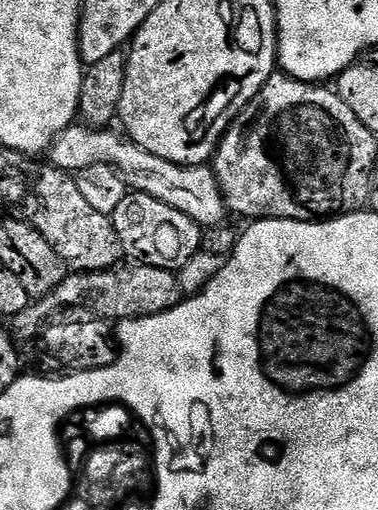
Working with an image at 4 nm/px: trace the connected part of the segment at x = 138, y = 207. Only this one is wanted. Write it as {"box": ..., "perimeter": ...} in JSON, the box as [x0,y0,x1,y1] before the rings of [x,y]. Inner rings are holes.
{"box":[111,191,202,270],"perimeter":[[[126,191],[123,202],[119,202],[119,206],[115,206],[111,219],[115,226],[115,234],[119,234],[119,242],[123,246],[126,257],[138,264],[179,270],[195,253],[201,251],[202,225],[187,218],[187,214],[183,214],[183,210],[175,210],[175,206],[167,206],[167,202],[159,202],[159,198],[151,198],[151,194]]]}

